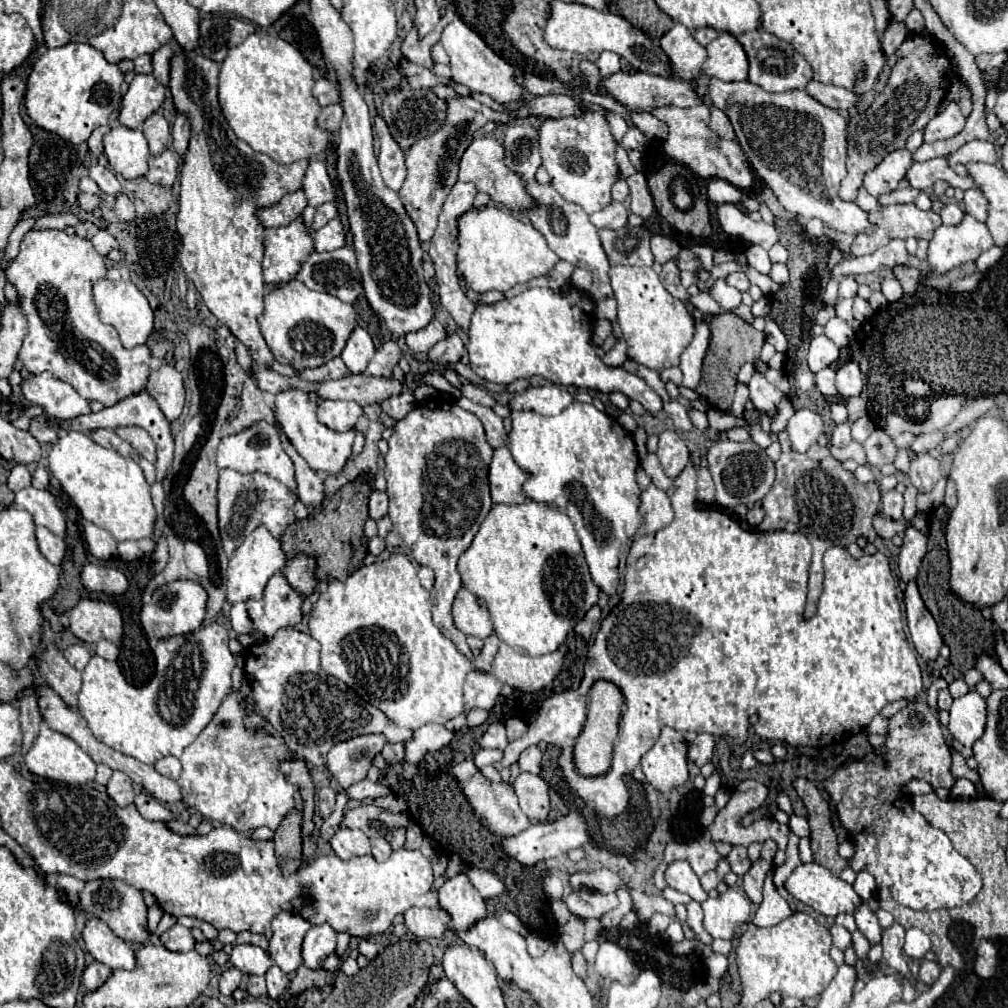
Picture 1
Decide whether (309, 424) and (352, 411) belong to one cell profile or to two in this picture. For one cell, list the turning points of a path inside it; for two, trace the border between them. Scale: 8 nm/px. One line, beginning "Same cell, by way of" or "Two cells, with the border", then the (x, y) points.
Two cells, with the border (318, 404), (318, 420), (324, 426), (328, 426), (328, 428), (338, 432), (345, 432), (354, 427)

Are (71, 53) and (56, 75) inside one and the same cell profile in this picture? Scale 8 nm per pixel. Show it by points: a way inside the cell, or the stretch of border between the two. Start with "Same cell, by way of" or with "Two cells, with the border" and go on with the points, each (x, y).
Same cell, by way of (57, 66)

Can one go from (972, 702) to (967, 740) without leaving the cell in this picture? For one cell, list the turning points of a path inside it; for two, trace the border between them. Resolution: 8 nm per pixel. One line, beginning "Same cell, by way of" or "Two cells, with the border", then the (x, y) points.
Same cell, by way of (973, 732)

